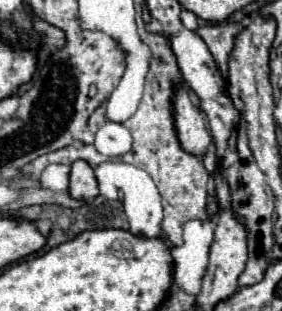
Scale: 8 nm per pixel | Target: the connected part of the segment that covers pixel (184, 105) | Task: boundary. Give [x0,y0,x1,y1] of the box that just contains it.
[175,88,211,154]

